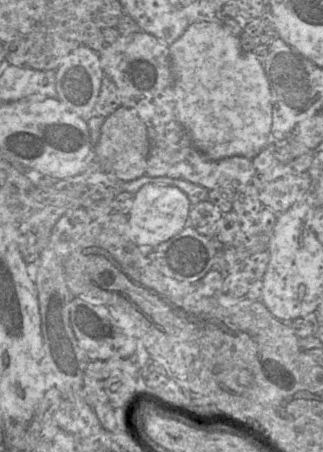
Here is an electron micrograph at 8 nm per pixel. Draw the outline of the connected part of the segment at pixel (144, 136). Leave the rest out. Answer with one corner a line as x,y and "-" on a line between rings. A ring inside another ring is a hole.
121,105
107,116
93,151
94,160
121,181
131,181
145,175
149,155
149,136
145,124
136,111

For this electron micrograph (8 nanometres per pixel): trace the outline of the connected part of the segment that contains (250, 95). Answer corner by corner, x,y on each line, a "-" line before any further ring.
196,21
191,22
183,34
169,45
170,62
173,73
173,88
175,93
175,107
178,118
183,127
189,133
194,145
210,160
221,160
232,156
244,156
254,158
271,140
272,127
272,95
270,85
265,74
264,66
256,58
253,51
245,50
239,39
239,35
231,33
219,21

